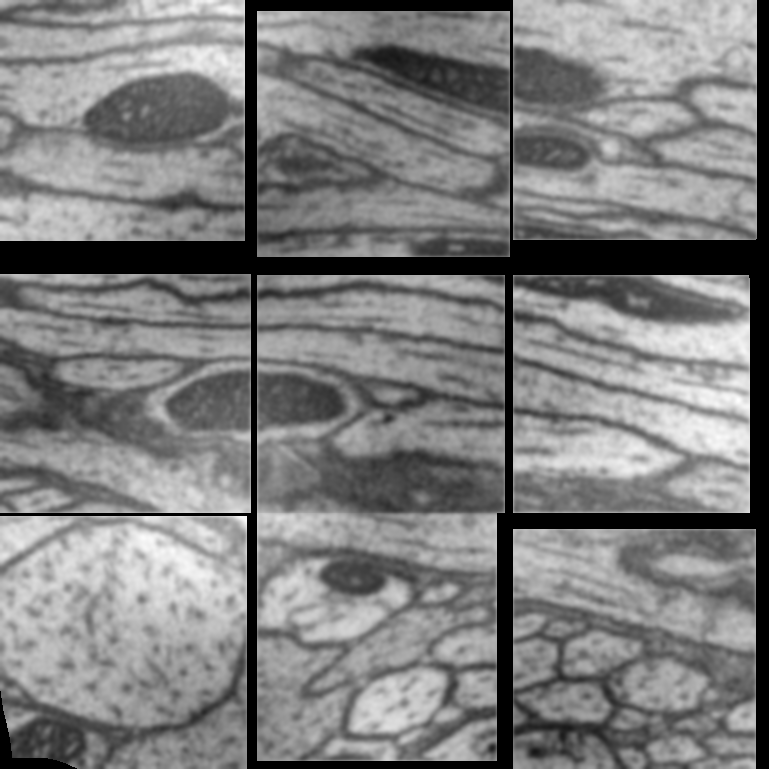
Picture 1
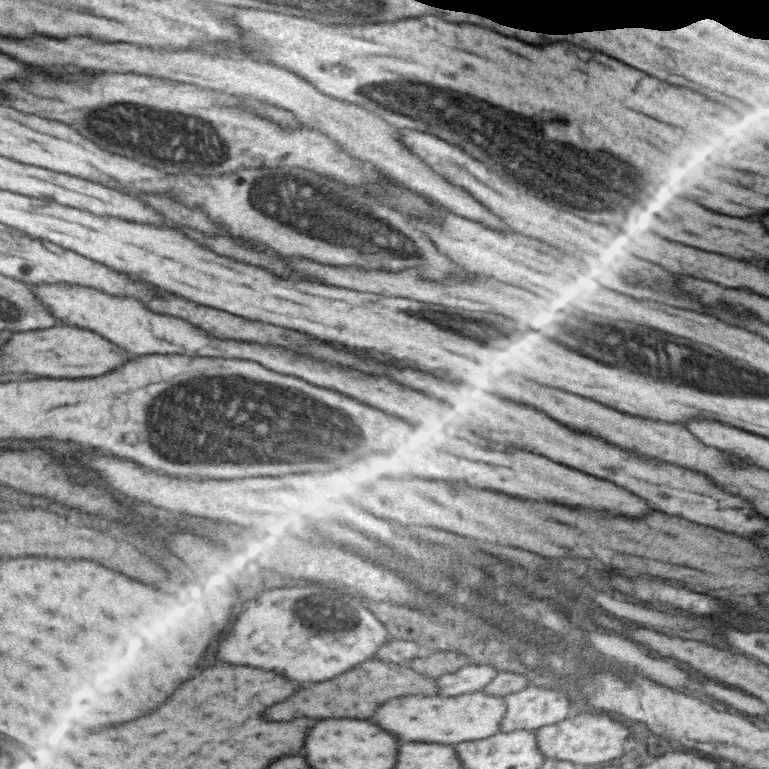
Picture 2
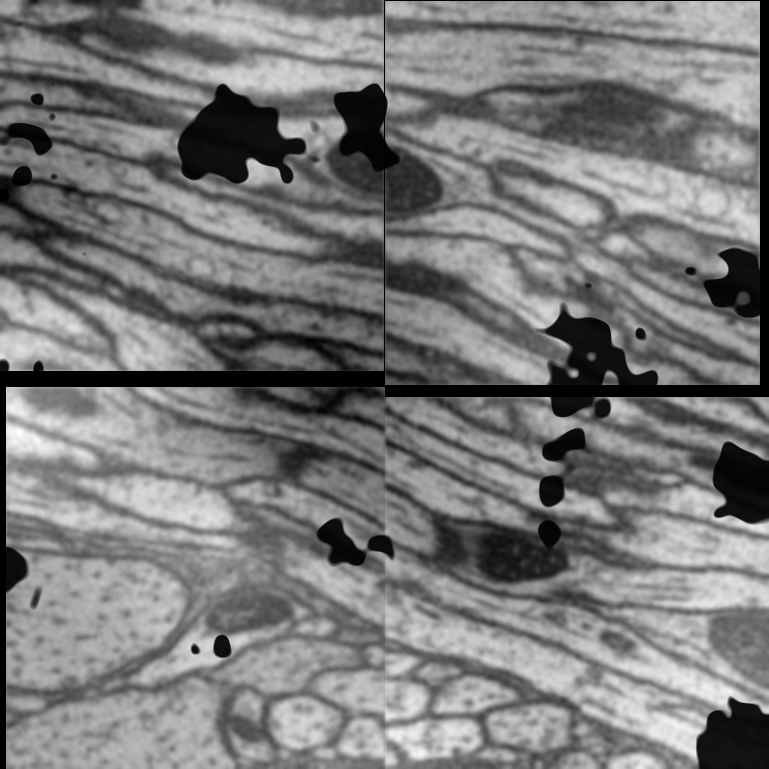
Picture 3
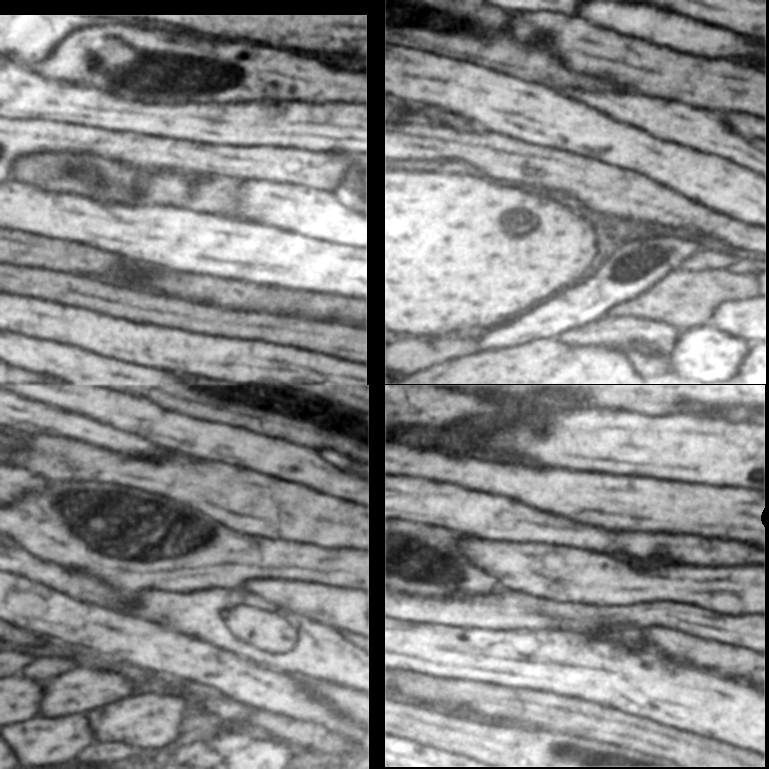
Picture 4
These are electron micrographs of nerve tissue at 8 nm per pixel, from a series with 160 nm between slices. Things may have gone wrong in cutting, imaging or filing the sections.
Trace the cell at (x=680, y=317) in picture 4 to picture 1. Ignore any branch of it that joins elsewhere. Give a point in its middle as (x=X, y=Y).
(x=402, y=641)

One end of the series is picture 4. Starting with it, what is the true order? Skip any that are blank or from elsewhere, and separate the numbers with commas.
4, 3, 2, 1

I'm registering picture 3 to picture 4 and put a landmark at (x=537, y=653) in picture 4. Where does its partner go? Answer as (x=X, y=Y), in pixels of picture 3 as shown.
(x=494, y=274)

